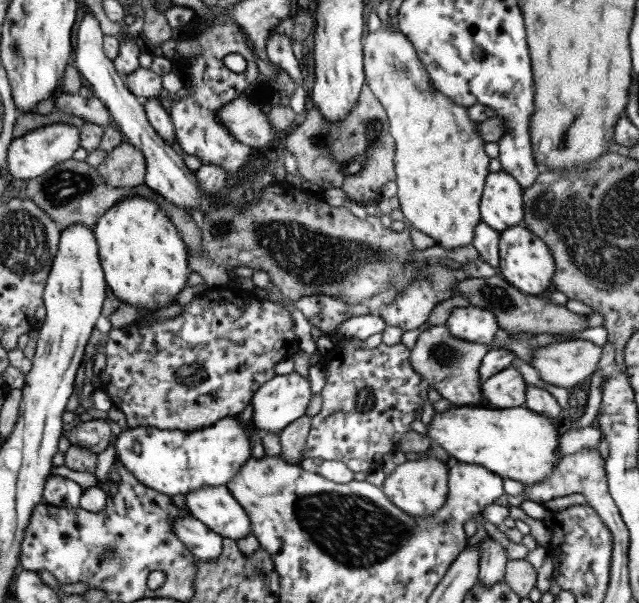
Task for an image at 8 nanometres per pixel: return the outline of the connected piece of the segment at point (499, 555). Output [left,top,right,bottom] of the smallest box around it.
[478,534,507,587]

